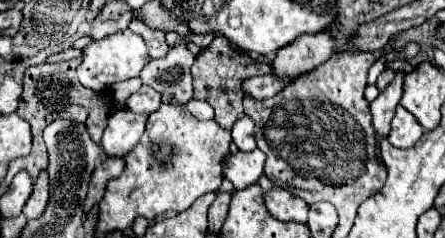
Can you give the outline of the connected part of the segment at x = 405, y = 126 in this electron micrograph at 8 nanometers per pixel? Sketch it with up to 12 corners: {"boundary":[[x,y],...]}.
{"boundary":[[399,105],[389,143],[413,147],[423,135],[415,117]]}

